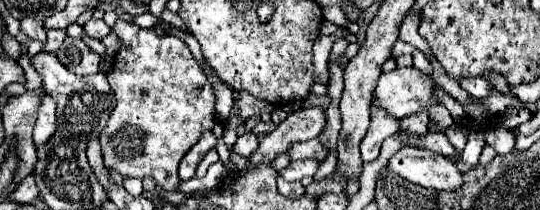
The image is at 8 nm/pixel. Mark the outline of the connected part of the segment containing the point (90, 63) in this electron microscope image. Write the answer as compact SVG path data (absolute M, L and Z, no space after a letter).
M67 37L57 51L59 61L75 75L95 75L99 71L99 55L93 53L79 37Z

